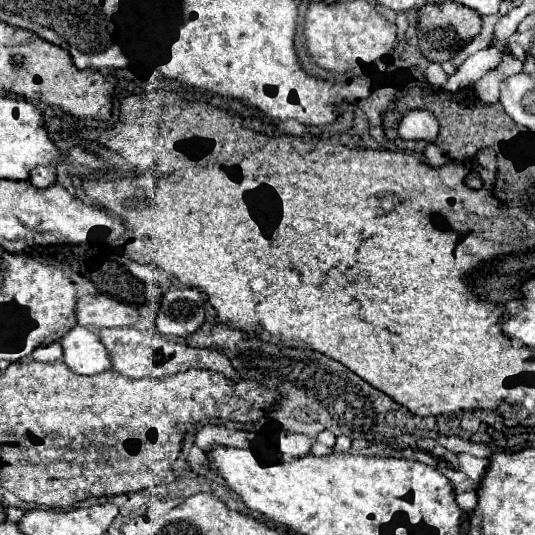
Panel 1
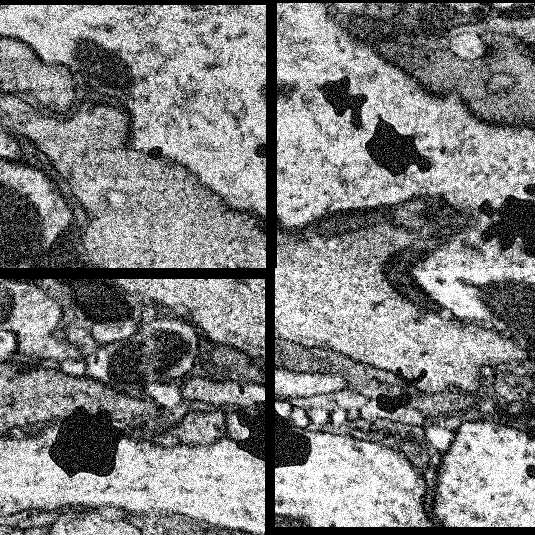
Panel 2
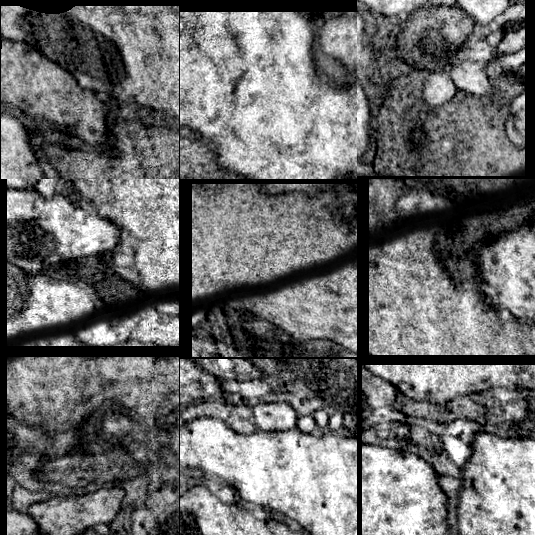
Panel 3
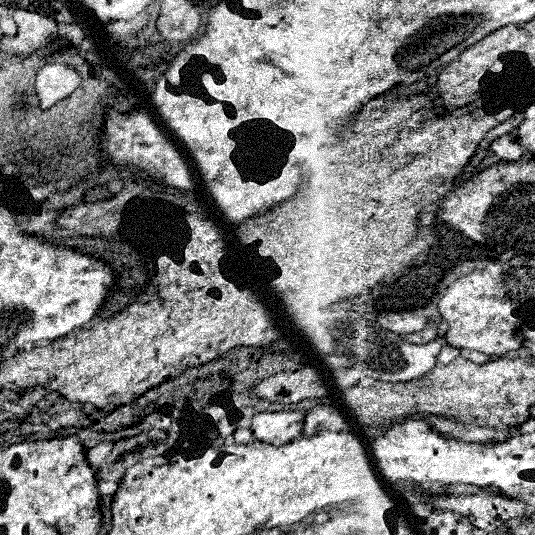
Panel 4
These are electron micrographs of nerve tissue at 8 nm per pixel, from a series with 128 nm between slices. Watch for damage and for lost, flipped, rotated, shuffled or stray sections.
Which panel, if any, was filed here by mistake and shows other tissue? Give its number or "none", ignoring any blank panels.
none

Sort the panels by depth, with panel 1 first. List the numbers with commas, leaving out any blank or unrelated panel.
1, 3, 4, 2

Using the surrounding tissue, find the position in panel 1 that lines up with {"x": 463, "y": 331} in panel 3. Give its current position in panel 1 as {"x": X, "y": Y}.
{"x": 459, "y": 355}

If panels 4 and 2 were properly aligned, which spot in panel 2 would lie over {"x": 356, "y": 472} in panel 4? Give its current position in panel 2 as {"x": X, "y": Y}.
{"x": 192, "y": 483}

